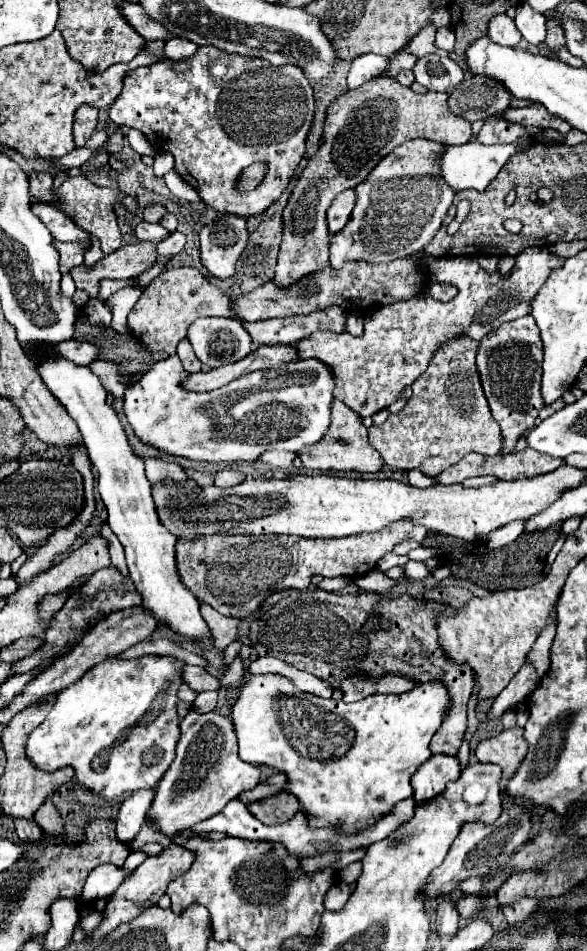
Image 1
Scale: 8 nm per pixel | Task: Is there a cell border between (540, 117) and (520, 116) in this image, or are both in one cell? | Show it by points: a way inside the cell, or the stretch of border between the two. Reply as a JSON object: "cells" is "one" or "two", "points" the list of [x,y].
{"cells":"one","points":[[521,113]]}

